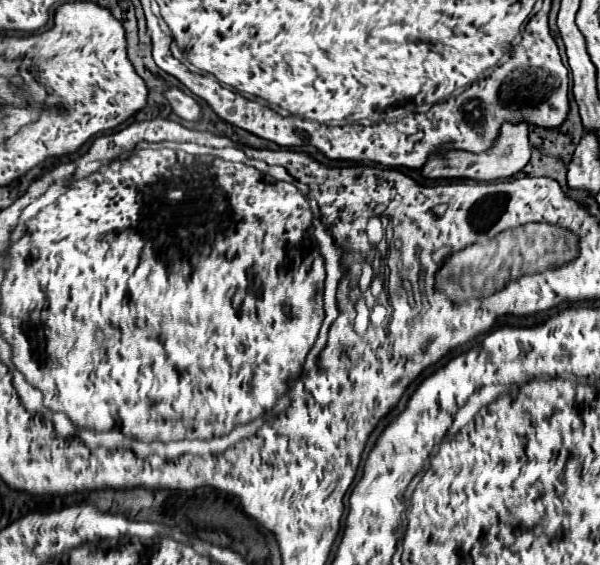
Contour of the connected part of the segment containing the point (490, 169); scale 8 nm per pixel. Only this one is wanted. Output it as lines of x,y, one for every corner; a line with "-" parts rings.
502,125
500,137
496,141
498,141
496,147
482,155
474,155
466,151
450,151
448,155
442,157
430,157
422,169
422,177
424,179
474,179
478,183
488,183
488,181
508,179
518,171
522,171
532,155
526,125

